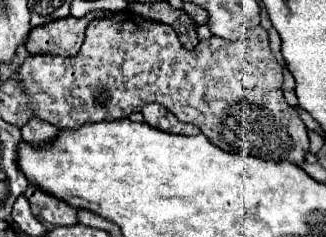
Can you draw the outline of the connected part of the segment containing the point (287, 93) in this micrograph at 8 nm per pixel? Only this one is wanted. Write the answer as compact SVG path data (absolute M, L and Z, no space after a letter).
M286 66L282 68L282 76L284 76L284 88L282 88L284 98L286 98L292 106L296 106L296 104L298 104L298 100L296 100L296 94L294 94L294 78L292 78L292 74L288 72L288 68L286 68Z

